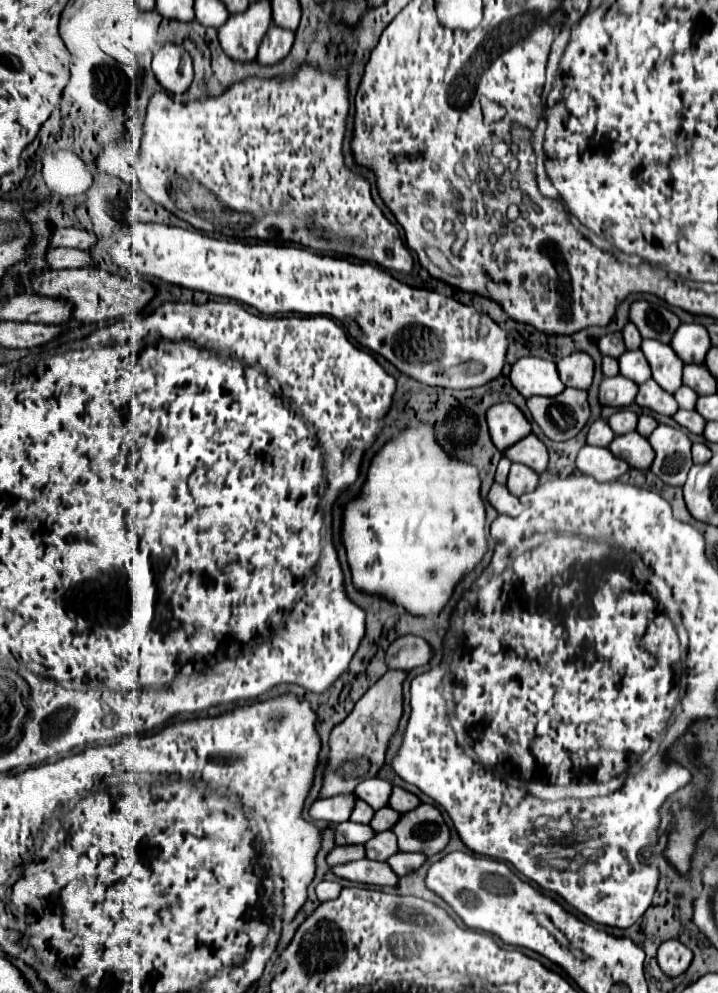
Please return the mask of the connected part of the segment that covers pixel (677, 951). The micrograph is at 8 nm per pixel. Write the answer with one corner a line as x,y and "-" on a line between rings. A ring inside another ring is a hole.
666,940
658,948
658,964
664,974
678,976
692,962
692,950
678,940

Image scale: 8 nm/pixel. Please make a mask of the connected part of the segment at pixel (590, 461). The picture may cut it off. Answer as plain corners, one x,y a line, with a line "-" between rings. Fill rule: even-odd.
586,444
580,448
576,456
576,468
582,474
594,476
600,482
608,482
608,480
622,476
630,466
622,458
616,458
608,448

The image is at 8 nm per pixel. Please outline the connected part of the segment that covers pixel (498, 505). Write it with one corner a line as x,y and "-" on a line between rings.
498,482
492,484
492,488
488,492
488,502
498,510
498,514
518,516
524,510
520,500
516,496
512,496
504,484
498,484

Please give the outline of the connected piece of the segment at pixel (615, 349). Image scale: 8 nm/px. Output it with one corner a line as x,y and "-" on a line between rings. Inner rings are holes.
612,332
612,334
602,336
602,338
598,340
598,348
600,348
602,356
612,356
612,358
618,358
618,356
626,350
620,332

